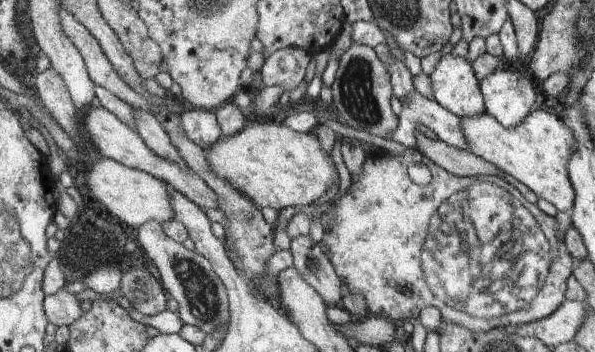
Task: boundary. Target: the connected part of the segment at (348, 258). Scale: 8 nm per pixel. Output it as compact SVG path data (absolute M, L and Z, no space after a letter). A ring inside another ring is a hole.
M414 145L406 147L403 154L390 154L383 151L367 155L360 176L356 177L353 175L351 177L352 181L348 191L339 196L328 207L327 212L331 220L329 220L328 226L324 228L322 240L325 242L325 246L327 246L326 255L332 262L341 282L347 284L347 288L349 288L351 293L359 292L363 295L368 311L373 312L377 317L385 317L391 321L401 320L401 318L417 320L420 310L425 308L425 306L432 305L440 311L442 320L446 323L465 327L473 333L480 333L498 326L515 324L516 327L524 322L528 323L548 317L566 300L566 282L574 270L575 262L564 240L560 240L557 219L539 209L537 203L533 204L526 200L521 192L506 180L491 174L483 174L483 176L477 177L459 177L455 174L449 174L444 168L441 168L421 151L417 150ZM416 162L421 162L429 168L432 174L429 184L417 185L409 178L407 168Z

